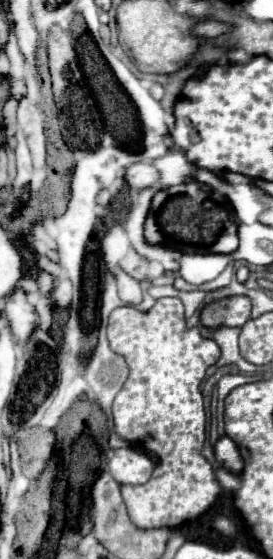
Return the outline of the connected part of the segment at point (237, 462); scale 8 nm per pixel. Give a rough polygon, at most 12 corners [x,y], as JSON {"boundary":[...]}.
{"boundary":[[228,436],[218,438],[214,456],[230,472],[242,470],[242,458]]}

